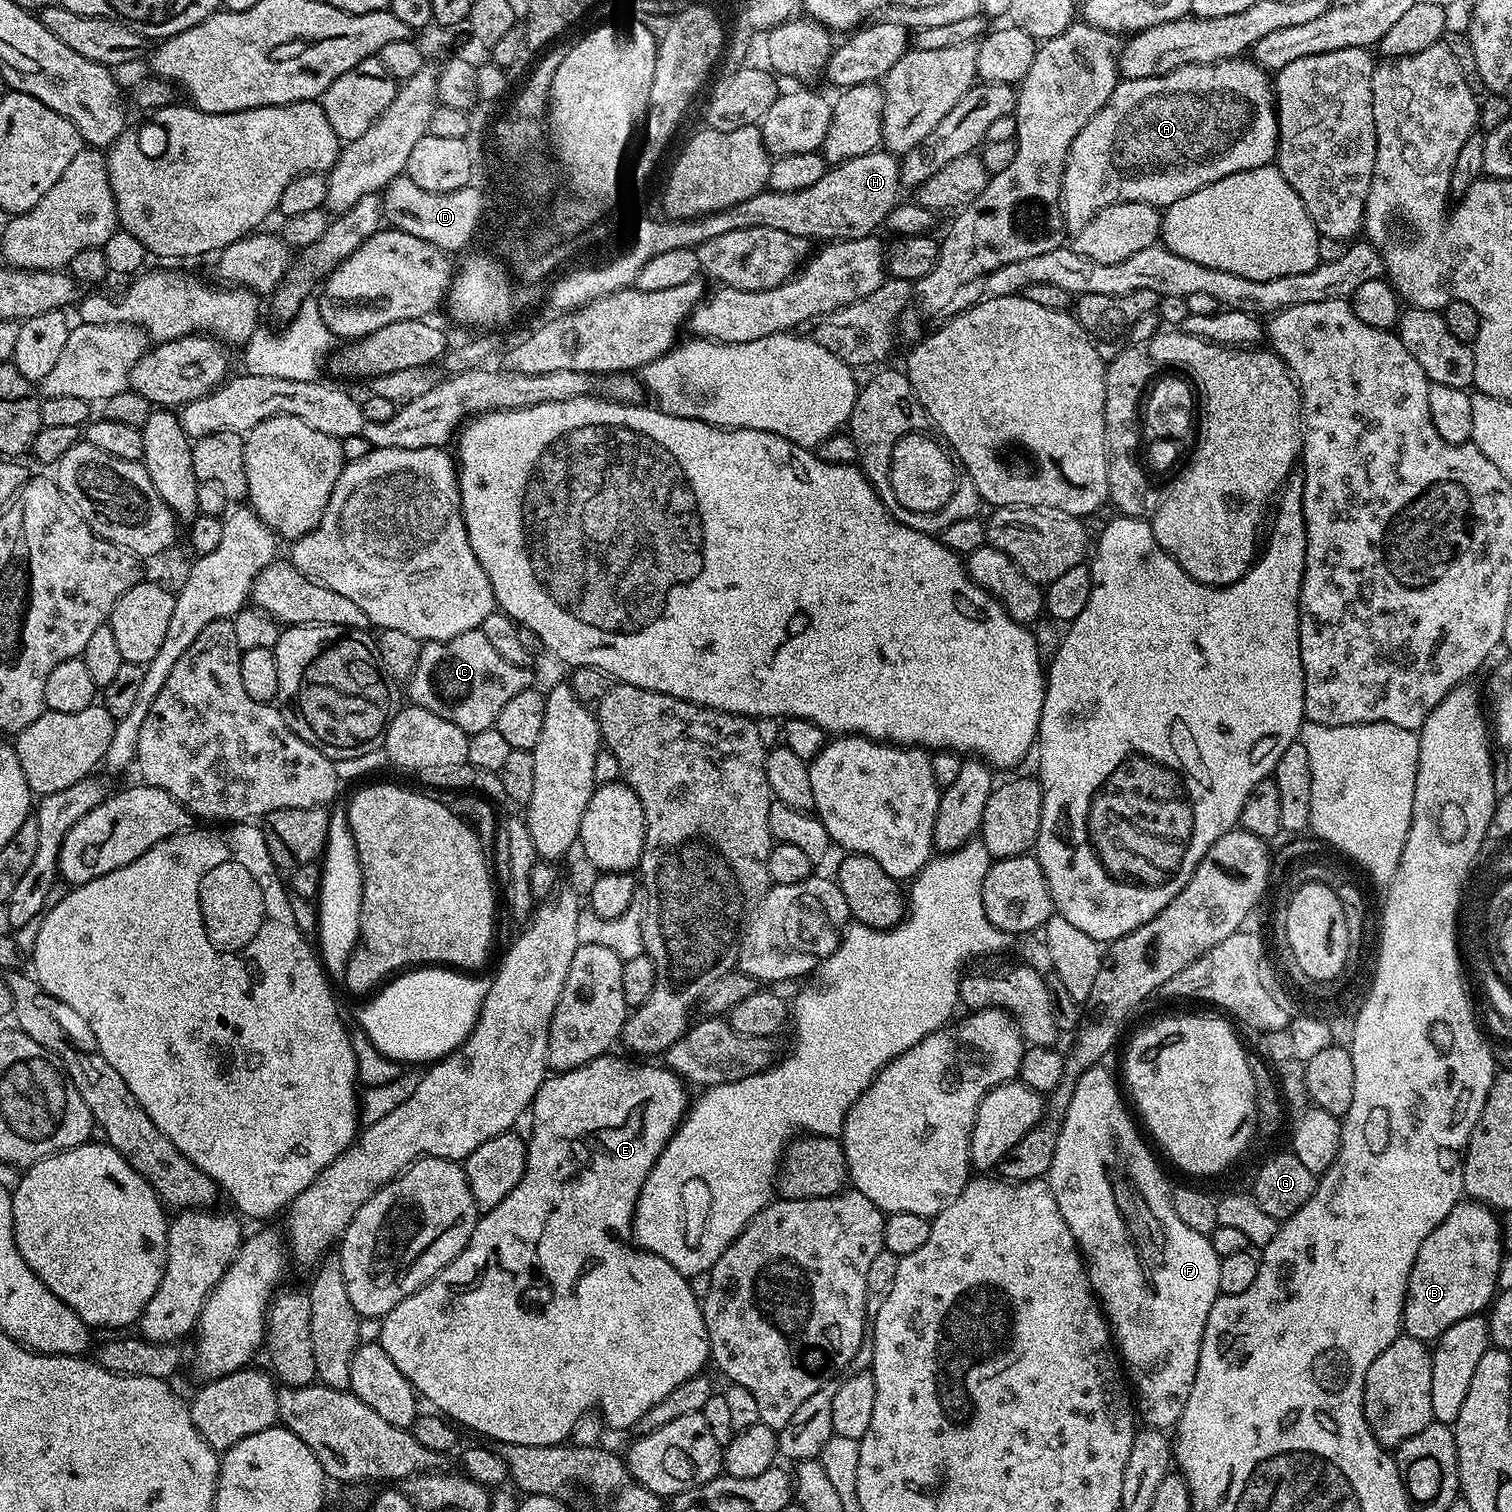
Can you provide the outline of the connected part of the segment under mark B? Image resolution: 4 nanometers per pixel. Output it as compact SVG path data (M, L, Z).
M1461 1199L1442 1218L1426 1242L1418 1246L1414 1266L1408 1275L1408 1293L1404 1299L1403 1331L1416 1340L1434 1342L1454 1322L1481 1315L1498 1292L1496 1279L1500 1261L1506 1255L1502 1224L1488 1205Z

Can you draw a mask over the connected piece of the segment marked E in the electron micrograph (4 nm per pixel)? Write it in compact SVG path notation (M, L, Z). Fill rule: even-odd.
M612 1055L599 1056L568 1072L552 1074L545 1079L544 1085L532 1100L532 1137L529 1135L526 1140L526 1170L518 1186L514 1186L514 1190L510 1190L510 1194L506 1194L506 1198L498 1202L498 1206L487 1209L477 1219L474 1234L470 1234L470 1242L466 1242L462 1254L458 1254L454 1262L444 1267L426 1286L398 1302L398 1306L394 1306L394 1310L390 1310L379 1321L378 1343L382 1350L386 1350L386 1354L390 1354L390 1362L398 1366L398 1370L411 1382L417 1393L423 1399L425 1396L436 1407L433 1409L437 1413L443 1414L461 1429L469 1428L472 1432L493 1436L500 1444L563 1445L571 1437L572 1428L580 1417L593 1410L598 1410L609 1429L631 1429L638 1418L642 1418L642 1414L646 1414L650 1406L662 1402L662 1398L666 1398L666 1394L670 1394L674 1386L686 1382L686 1378L701 1375L705 1371L704 1363L707 1365L710 1360L704 1309L694 1290L690 1290L689 1277L670 1266L666 1258L658 1258L658 1254L645 1252L632 1241L632 1219L644 1179L658 1162L662 1150L672 1140L676 1129L680 1127L680 1122L690 1107L690 1095L687 1092L689 1089L685 1081L667 1066L659 1063L656 1065L656 1062L637 1062L635 1059L623 1060L620 1056Z

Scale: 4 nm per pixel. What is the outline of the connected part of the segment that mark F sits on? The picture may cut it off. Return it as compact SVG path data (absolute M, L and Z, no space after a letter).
M1104 1066L1091 1068L1082 1074L1082 1078L1074 1086L1074 1098L1064 1115L1064 1123L1060 1125L1058 1146L1054 1150L1054 1162L1050 1162L1050 1170L1046 1179L1054 1194L1054 1202L1058 1202L1058 1210L1062 1210L1062 1218L1066 1218L1066 1226L1070 1226L1070 1234L1074 1234L1076 1247L1079 1248L1080 1255L1088 1269L1088 1281L1092 1284L1092 1291L1095 1292L1096 1299L1104 1309L1104 1315L1109 1325L1114 1329L1118 1355L1126 1365L1126 1372L1130 1377L1135 1399L1138 1401L1139 1415L1142 1417L1143 1423L1144 1420L1148 1423L1145 1425L1149 1429L1168 1430L1179 1422L1180 1416L1184 1413L1186 1402L1190 1398L1190 1390L1194 1390L1194 1378L1198 1370L1198 1354L1202 1350L1202 1334L1206 1326L1206 1318L1210 1318L1210 1310L1214 1306L1217 1296L1221 1295L1218 1286L1220 1256L1214 1250L1209 1237L1198 1234L1198 1230L1190 1230L1190 1226L1186 1226L1186 1222L1182 1222L1182 1218L1178 1218L1178 1214L1174 1214L1173 1185L1168 1184L1159 1162L1152 1157L1151 1150L1144 1145L1145 1137L1142 1135L1126 1100L1126 1105L1124 1105L1124 1100L1120 1097L1121 1085L1118 1080L1117 1084L1115 1078L1104 1069Z

